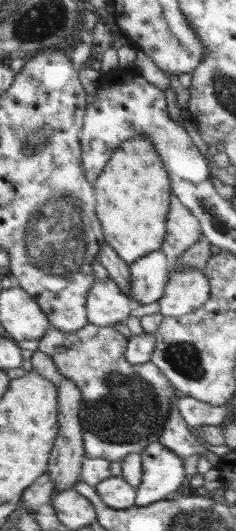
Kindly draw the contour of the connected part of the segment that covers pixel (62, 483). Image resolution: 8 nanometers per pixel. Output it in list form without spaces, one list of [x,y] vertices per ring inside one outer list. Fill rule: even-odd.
[[[62,377],[55,385],[58,393],[58,434],[50,451],[47,471],[55,486],[54,493],[57,493],[73,489],[78,481],[82,481],[82,461],[87,456],[84,450],[82,421],[79,416],[79,407],[82,401],[80,389],[68,377]]]

